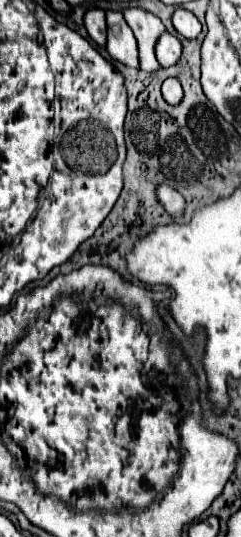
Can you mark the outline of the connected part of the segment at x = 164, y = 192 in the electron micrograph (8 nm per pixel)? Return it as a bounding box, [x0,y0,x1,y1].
[156,185,184,215]

